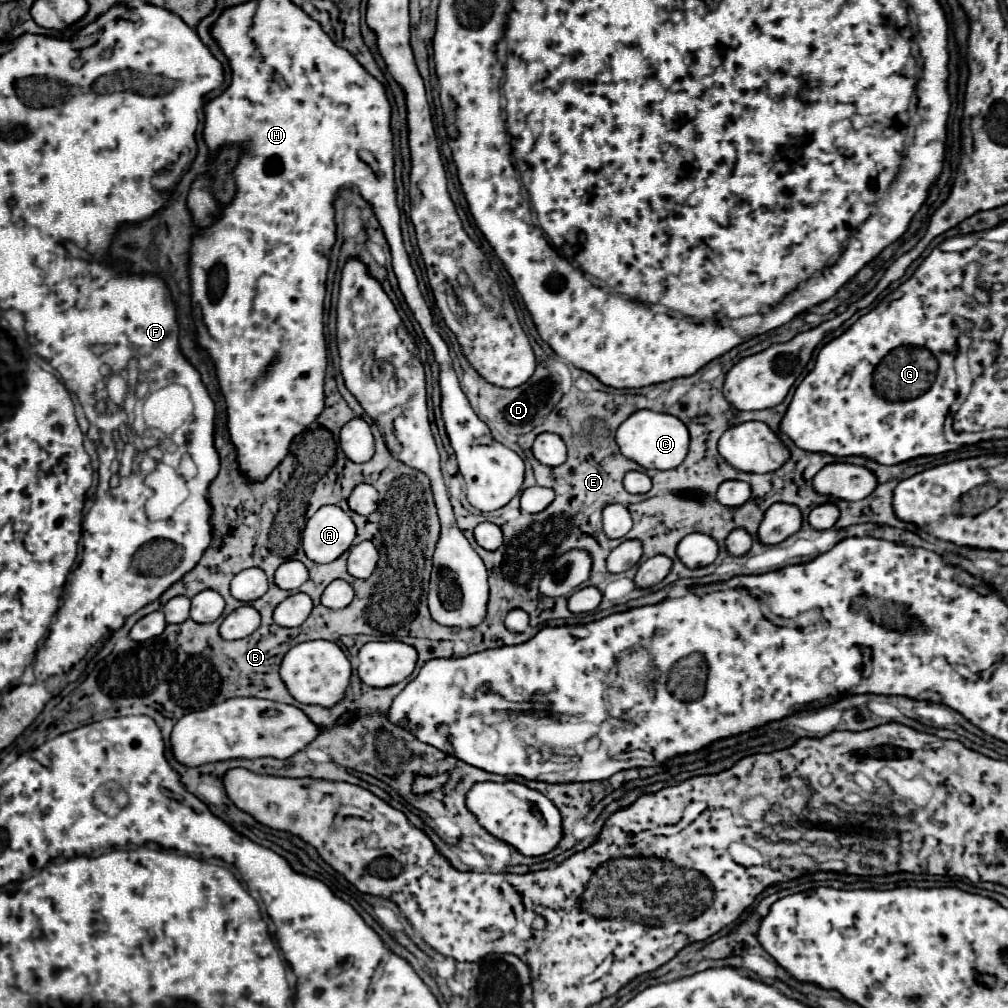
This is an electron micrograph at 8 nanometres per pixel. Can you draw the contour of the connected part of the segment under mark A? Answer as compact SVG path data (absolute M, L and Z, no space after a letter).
M336 505L318 509L302 531L302 547L310 561L332 563L338 559L354 541L354 521Z

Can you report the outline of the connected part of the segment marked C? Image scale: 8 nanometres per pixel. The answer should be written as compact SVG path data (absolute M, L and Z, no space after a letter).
M640 409L632 413L616 431L616 443L624 457L636 461L646 469L674 469L688 455L688 429L686 425L668 413L656 413L650 409Z

